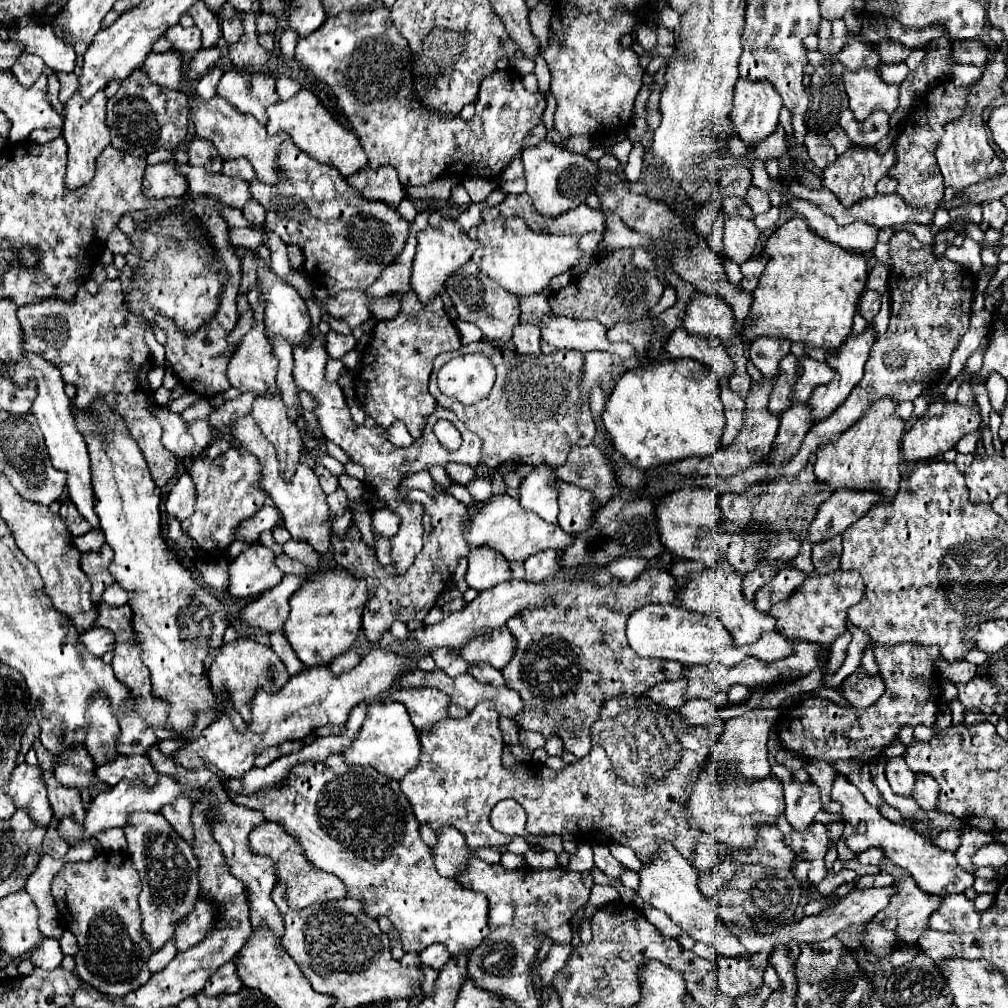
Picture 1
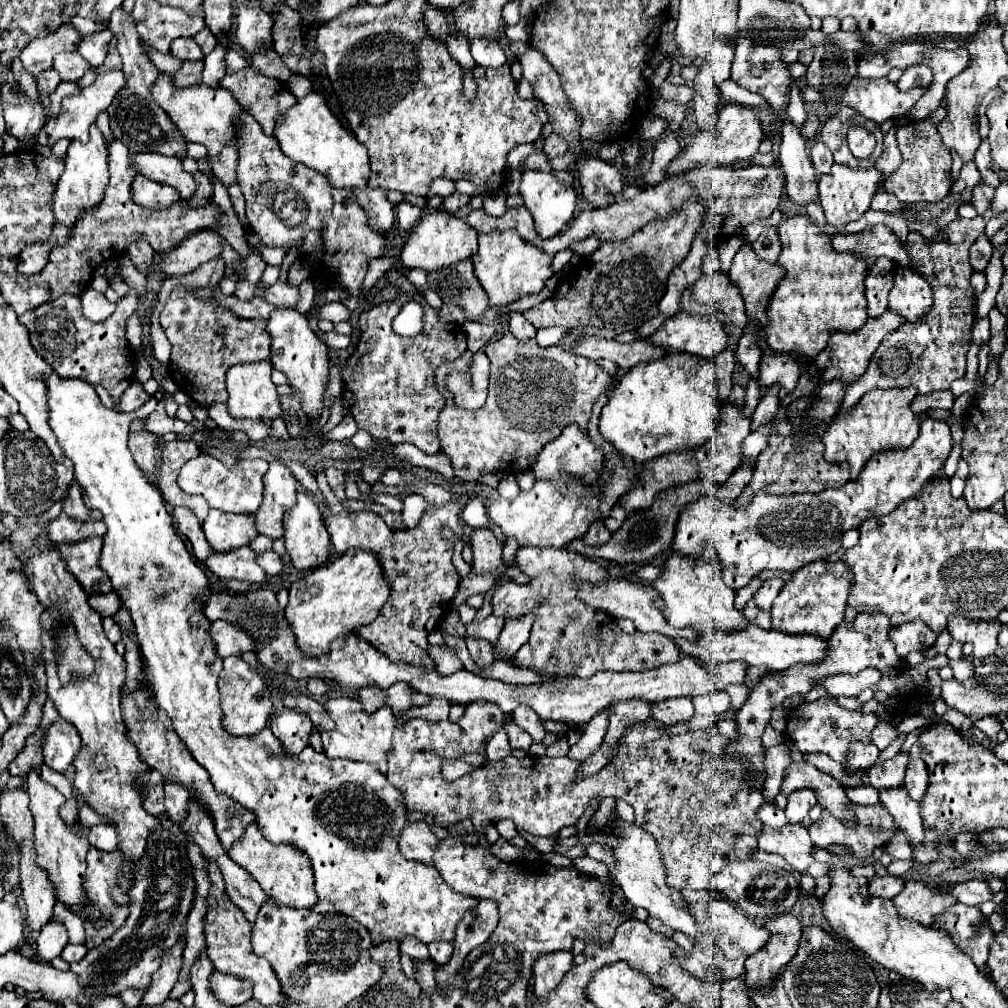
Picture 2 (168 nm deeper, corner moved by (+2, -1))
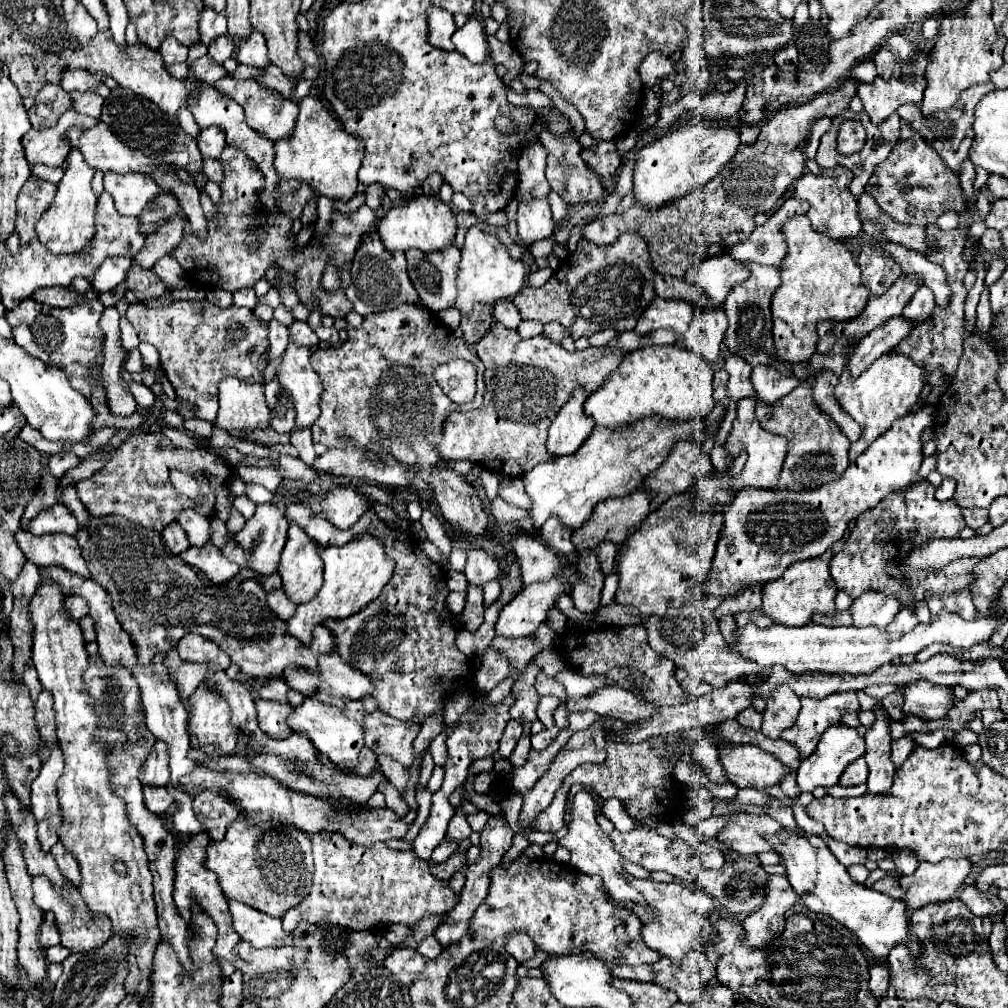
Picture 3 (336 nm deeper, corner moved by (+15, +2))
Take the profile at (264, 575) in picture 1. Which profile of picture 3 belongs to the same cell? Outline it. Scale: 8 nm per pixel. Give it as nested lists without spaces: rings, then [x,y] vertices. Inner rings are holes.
[[[206,543],[202,547],[188,547],[180,553],[180,557],[184,563],[200,569],[214,585],[226,583],[240,571],[240,567],[224,559],[224,555],[220,555],[220,549],[212,543]]]

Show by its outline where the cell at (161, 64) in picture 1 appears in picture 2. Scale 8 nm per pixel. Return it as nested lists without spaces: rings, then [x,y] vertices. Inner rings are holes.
[[[185,60],[183,66],[179,68],[177,74],[173,74],[173,86],[177,88],[187,88],[193,84],[201,82],[201,70],[203,70],[203,60]]]

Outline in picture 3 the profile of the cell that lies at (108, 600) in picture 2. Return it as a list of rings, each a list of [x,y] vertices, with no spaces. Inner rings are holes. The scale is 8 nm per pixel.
[[[66,597],[64,599],[64,611],[70,613],[70,617],[78,621],[78,619],[88,615],[88,603],[84,603],[84,599],[80,599],[80,597],[72,597],[72,599]]]

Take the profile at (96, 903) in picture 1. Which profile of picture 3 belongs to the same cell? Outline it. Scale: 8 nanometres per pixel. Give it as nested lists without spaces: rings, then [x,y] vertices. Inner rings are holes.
[[[56,843],[50,853],[54,855],[54,859],[56,859],[58,867],[60,867],[60,873],[68,881],[72,881],[74,885],[80,885],[80,867],[78,867],[76,859],[68,851],[64,851],[64,845],[62,843]]]

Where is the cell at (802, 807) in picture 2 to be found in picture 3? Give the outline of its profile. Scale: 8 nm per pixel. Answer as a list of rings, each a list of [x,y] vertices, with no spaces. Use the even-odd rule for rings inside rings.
[[[832,725],[824,731],[816,751],[810,755],[810,757],[802,761],[802,765],[798,767],[798,787],[801,792],[812,792],[814,787],[832,787],[838,783],[844,767],[850,763],[850,761],[856,761],[858,757],[862,757],[866,753],[866,743],[864,743],[864,737],[858,735],[856,729],[848,727],[848,725]]]

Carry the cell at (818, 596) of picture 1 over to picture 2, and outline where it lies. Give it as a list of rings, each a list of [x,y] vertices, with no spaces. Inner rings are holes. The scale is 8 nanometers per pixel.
[[[811,562],[801,568],[791,582],[787,582],[771,608],[773,628],[785,634],[813,634],[829,638],[833,630],[843,622],[847,596],[851,592],[853,572],[843,562]]]

